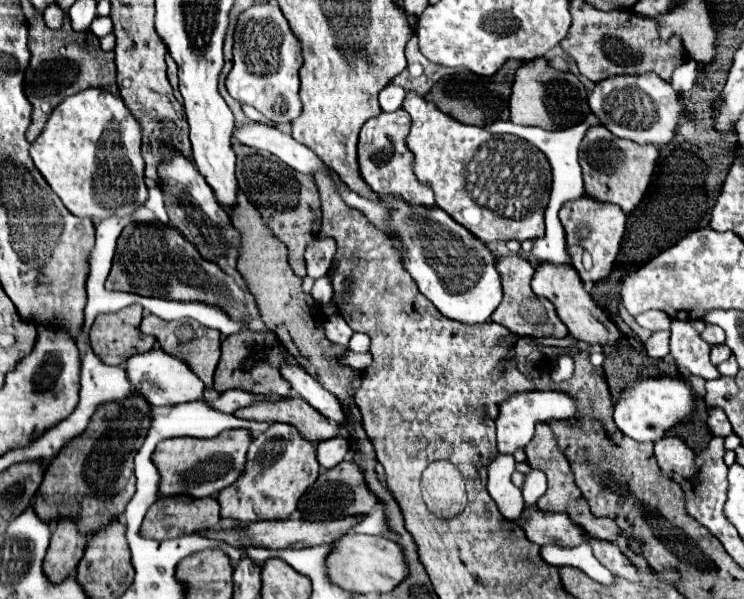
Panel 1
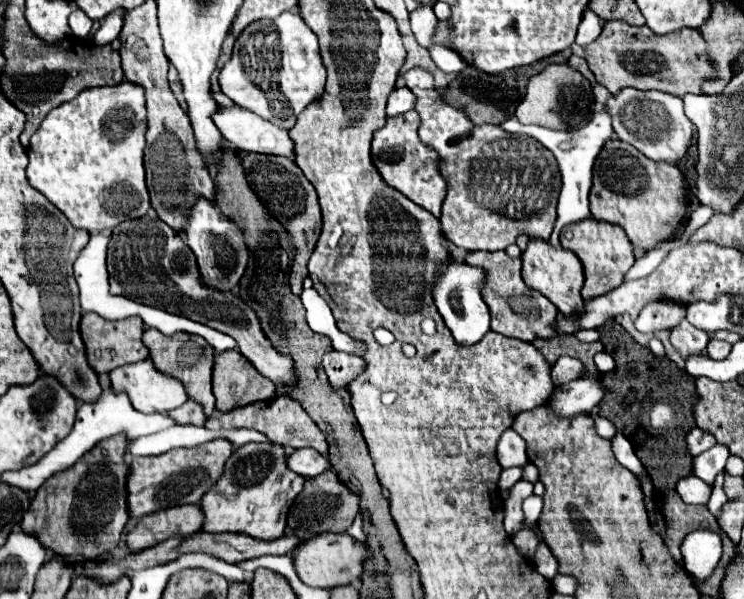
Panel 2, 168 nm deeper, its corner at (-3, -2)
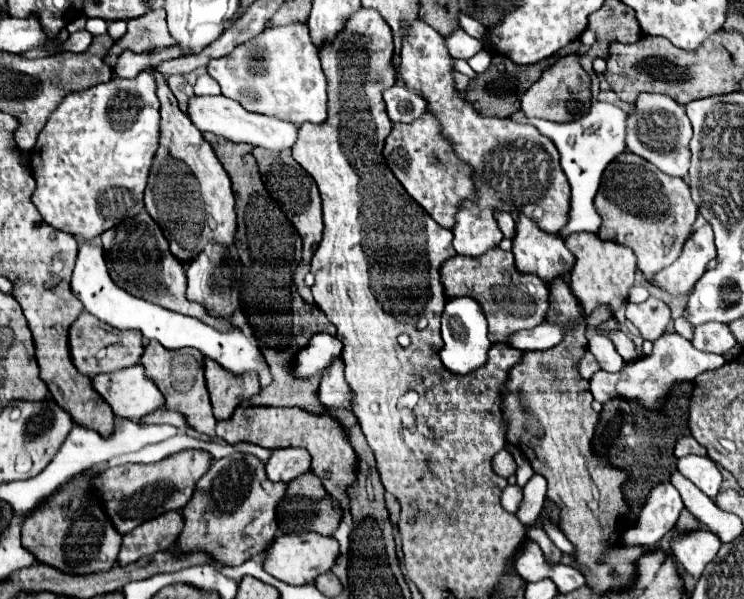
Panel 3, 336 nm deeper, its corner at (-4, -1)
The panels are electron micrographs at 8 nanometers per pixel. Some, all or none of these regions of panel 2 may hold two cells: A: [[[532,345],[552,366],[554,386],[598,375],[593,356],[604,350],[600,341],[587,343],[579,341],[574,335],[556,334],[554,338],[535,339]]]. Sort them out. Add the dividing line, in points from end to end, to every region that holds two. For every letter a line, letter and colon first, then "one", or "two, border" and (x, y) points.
A: two, border (553, 366), (561, 355), (577, 357), (584, 367), (584, 377)

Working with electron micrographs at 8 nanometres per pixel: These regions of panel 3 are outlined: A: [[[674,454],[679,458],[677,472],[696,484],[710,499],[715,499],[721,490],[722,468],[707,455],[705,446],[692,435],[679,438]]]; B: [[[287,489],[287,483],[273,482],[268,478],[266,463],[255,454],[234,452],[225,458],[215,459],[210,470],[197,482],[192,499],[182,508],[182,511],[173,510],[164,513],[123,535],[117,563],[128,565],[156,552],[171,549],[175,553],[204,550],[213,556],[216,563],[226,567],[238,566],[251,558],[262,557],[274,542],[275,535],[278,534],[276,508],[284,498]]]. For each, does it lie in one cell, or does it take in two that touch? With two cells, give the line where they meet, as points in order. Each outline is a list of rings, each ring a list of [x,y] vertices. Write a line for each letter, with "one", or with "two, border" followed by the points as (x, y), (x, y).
A: two, border (706, 455), (688, 453), (679, 459)
B: two, border (181, 511), (183, 527), (173, 548)

